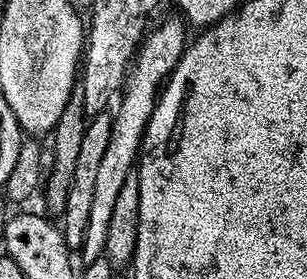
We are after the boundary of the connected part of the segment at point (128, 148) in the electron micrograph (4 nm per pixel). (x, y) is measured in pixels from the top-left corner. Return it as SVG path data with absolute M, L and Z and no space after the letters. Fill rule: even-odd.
M179 16L174 17L165 19L155 31L152 29L142 39L139 53L133 65L128 69L127 80L123 83L121 97L117 102L119 111L114 111L113 114L113 136L109 138L108 148L97 171L93 204L89 211L89 228L85 230L85 240L81 251L84 263L104 257L105 235L109 232L109 219L111 219L117 196L125 185L129 172L136 169L139 151L143 148L143 134L147 131L147 125L155 111L155 103L167 79L177 68L183 51L189 45L188 27L184 19Z

